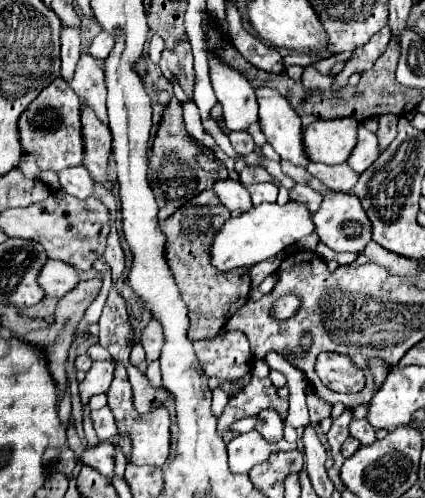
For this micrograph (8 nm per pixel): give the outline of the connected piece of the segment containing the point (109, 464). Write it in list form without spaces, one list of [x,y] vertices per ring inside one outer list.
[[[99,442],[97,448],[85,450],[81,454],[81,462],[87,466],[93,466],[105,476],[111,476],[115,470],[115,446],[109,442]]]

